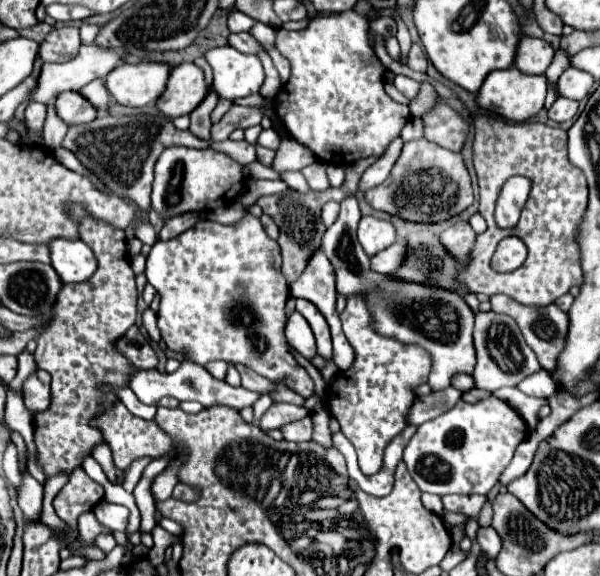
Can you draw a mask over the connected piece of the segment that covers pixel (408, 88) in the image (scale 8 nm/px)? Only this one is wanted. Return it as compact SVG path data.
M397 75L395 77L395 87L407 97L407 99L415 99L417 93L419 93L419 83L409 79L409 77L403 77L403 75Z

